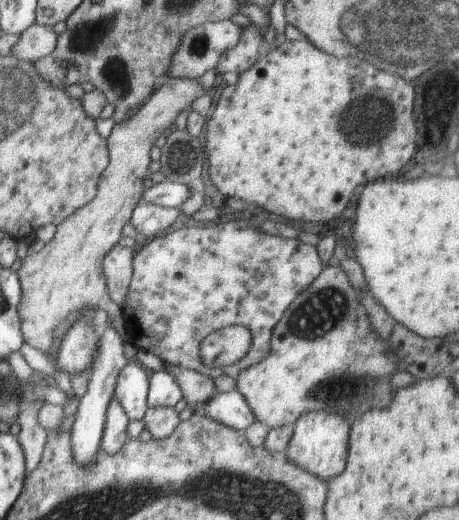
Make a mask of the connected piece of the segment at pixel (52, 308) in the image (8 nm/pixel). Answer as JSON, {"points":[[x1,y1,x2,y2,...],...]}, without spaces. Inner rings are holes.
{"points":[[169,77,131,116,122,122,115,123,108,137,108,167,101,174,95,198,58,224,53,239,49,243,45,243,42,250,39,252,29,251,25,260,16,266,22,290,18,313,24,340,37,350,41,350,51,364,56,365,57,350,60,349,62,337,67,329,83,315,83,312,92,315,91,310,96,307,98,310,104,309,107,312,110,327,119,333,124,343,128,341,128,332,124,326,123,307,111,300,107,290,103,259,118,244,123,226,129,224,134,208,144,198,144,192,147,190,145,177,149,176,149,164,152,162,149,151,157,142,157,138,168,133,171,124,175,123,175,118,183,110,191,112,191,104,204,94,207,94,206,88,203,88,198,79]]}

